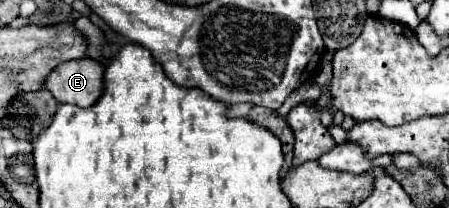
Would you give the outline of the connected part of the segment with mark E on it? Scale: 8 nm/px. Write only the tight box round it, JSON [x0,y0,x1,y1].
[43,57,105,107]

